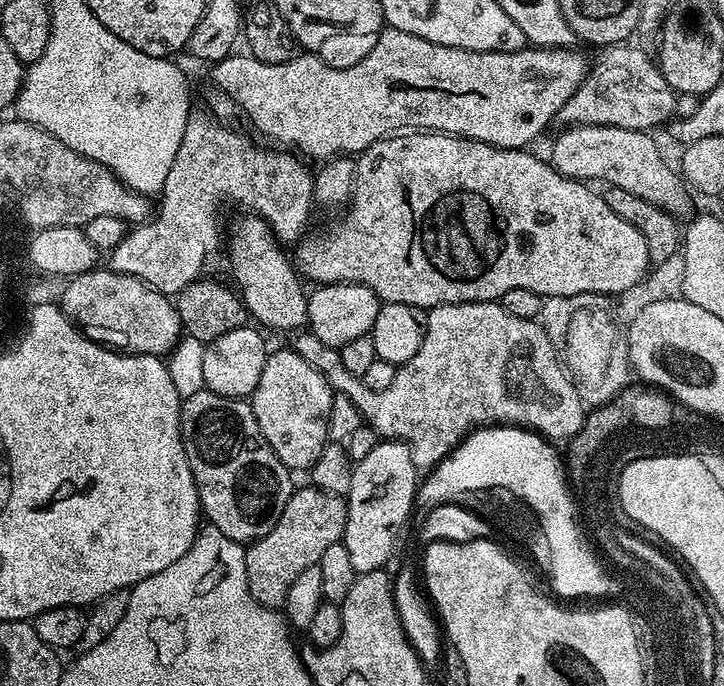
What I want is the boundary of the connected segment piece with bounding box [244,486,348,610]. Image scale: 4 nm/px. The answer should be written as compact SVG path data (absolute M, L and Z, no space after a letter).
M311 486L297 487L274 522L274 530L247 545L244 557L250 594L254 594L262 606L283 609L286 593L290 591L294 578L298 578L302 570L319 564L322 553L329 546L343 541L347 517L348 501L345 497Z

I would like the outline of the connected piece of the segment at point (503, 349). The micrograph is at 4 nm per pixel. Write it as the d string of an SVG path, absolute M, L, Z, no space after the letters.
M495 300L439 304L431 309L426 322L426 338L422 338L418 354L397 367L394 382L390 382L388 389L377 392L366 390L359 376L350 374L350 370L342 366L340 349L326 346L318 334L304 330L293 335L291 340L294 351L326 378L333 393L346 394L346 398L358 406L363 423L370 425L377 437L402 440L407 444L412 461L420 470L435 468L469 434L489 426L515 426L531 430L552 442L567 442L584 424L586 406L578 398L578 390L564 371L550 338L544 333L543 324L514 318L514 314L506 314Z

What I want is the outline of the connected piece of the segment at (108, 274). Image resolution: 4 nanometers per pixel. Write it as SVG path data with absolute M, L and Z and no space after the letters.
M97 266L91 272L71 277L64 288L62 311L84 335L113 350L123 350L137 356L167 357L182 339L180 315L175 303L165 293L154 290L146 282L121 272L113 272L107 266Z

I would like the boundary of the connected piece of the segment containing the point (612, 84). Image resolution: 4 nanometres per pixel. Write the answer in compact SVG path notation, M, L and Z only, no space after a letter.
M631 43L614 44L603 49L604 57L591 65L589 74L574 90L574 94L562 106L558 120L561 125L575 126L578 124L597 124L598 126L614 126L635 132L648 132L659 124L667 125L675 115L675 100L677 92L666 82L660 72L659 63L652 60L640 48L631 48Z

